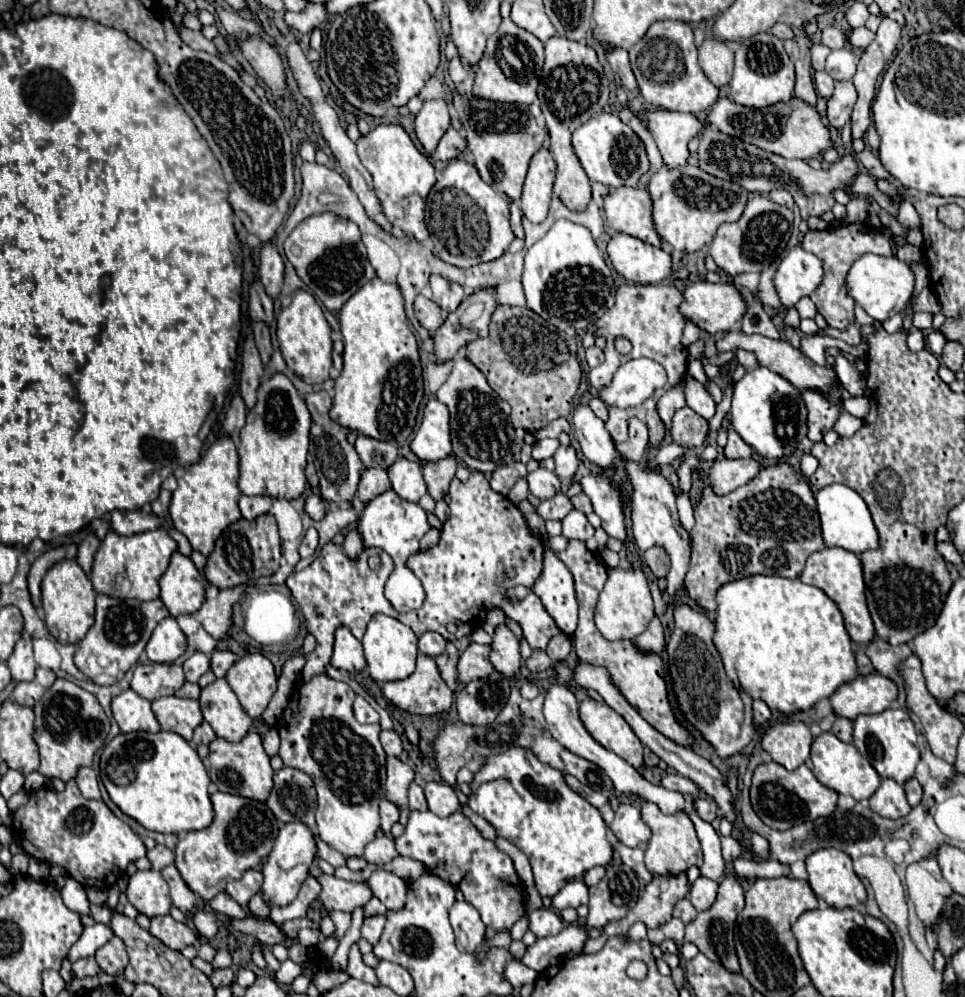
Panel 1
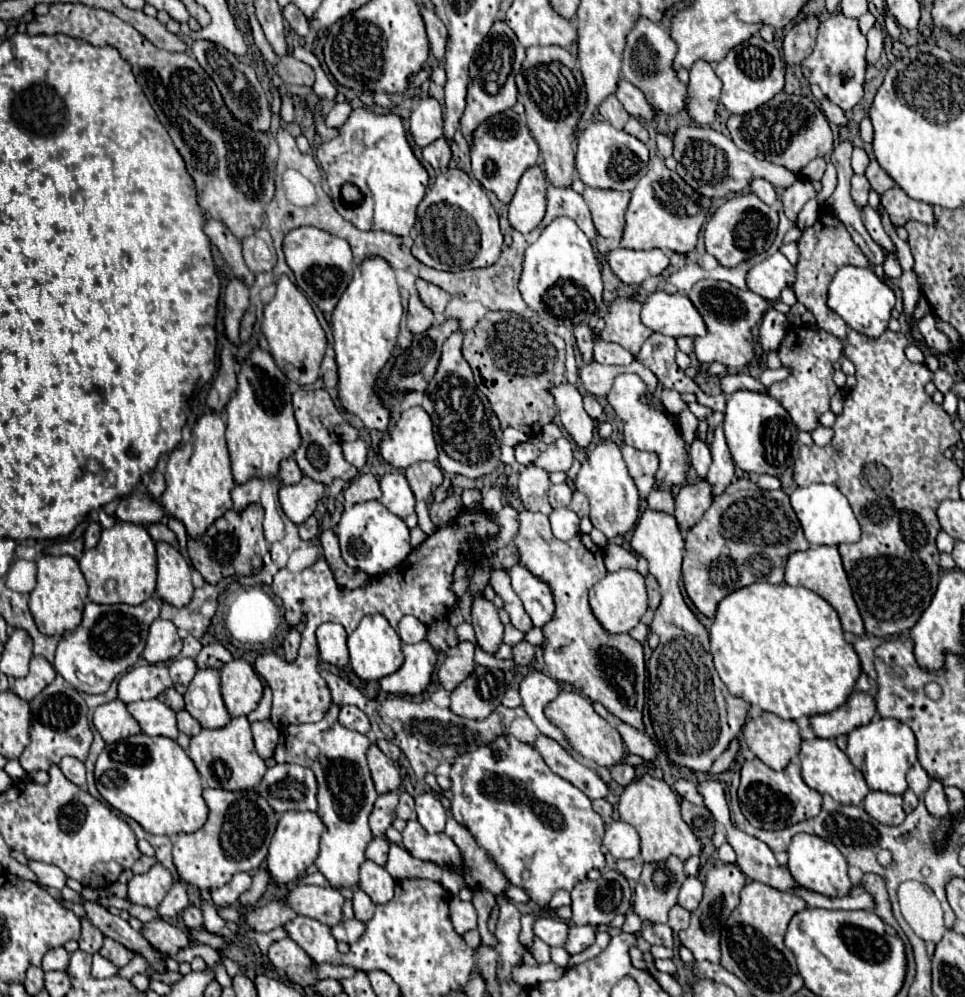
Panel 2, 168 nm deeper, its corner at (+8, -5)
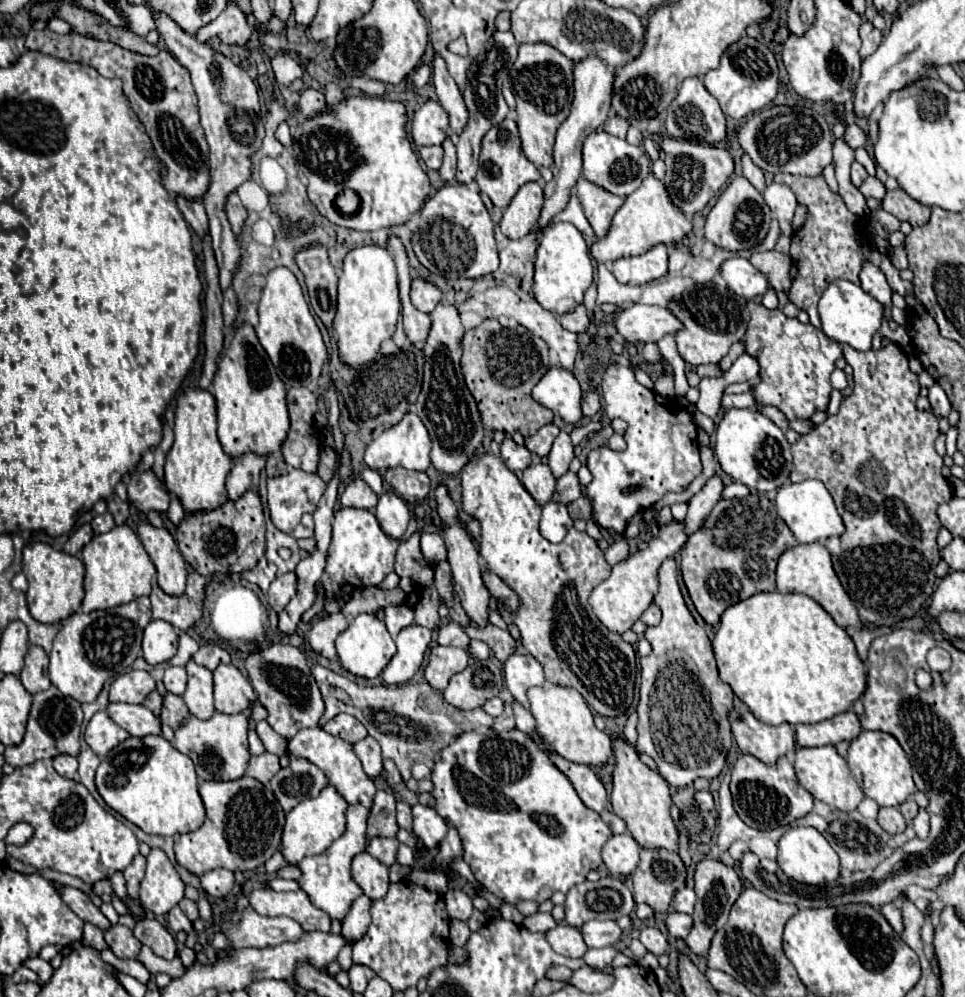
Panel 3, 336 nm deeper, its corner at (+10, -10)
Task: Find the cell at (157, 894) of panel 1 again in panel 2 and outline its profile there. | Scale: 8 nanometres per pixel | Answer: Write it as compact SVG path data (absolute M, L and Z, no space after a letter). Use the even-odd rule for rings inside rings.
M156 863L156 867L152 867L148 873L134 875L128 881L126 897L130 903L136 903L148 909L158 909L164 895L172 887L172 881L174 881L172 873L166 867L162 867L160 863Z

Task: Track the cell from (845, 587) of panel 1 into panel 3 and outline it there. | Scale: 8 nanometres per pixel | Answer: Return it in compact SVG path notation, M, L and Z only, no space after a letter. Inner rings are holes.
M820 542L798 544L798 546L788 548L786 552L782 552L782 556L778 558L778 568L776 568L776 586L778 586L778 592L782 592L782 594L800 592L800 594L810 596L842 628L858 624L858 612L856 612L850 596L842 588L842 584L840 584L836 572L834 572L834 568L832 568L830 552Z

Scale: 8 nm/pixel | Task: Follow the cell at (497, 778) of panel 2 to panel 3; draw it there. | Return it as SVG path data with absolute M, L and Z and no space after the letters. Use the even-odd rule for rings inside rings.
M518 728L508 732L464 732L452 744L440 750L432 768L434 810L452 822L462 838L464 860L472 868L474 878L494 896L518 904L520 900L544 902L554 892L568 892L586 880L590 870L602 864L600 850L612 836L602 818L584 806L572 782L556 768L550 756Z

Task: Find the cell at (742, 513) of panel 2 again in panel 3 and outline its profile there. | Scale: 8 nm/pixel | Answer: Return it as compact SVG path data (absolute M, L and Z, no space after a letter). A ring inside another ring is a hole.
M748 494L742 500L720 500L706 524L688 538L680 564L688 594L704 622L716 628L722 612L732 604L758 592L774 592L778 556L794 544L798 544L794 534L782 524L768 498Z

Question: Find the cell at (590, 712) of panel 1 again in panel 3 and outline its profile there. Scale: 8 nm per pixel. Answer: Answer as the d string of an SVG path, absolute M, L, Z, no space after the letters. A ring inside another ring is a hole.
M544 684L528 688L528 700L530 700L530 714L536 720L536 728L540 736L554 746L554 750L576 764L586 766L602 766L612 756L612 740L604 732L600 732L594 726L592 712L586 704L586 700L576 692L574 688L556 686L556 684Z

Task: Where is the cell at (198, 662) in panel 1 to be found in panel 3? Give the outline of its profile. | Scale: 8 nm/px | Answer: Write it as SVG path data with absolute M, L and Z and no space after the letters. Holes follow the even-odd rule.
M180 666L174 668L166 668L164 672L164 686L168 692L182 696L186 690L186 670Z

